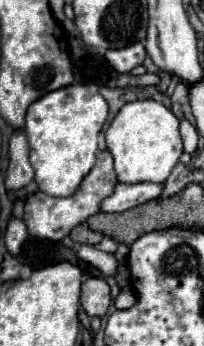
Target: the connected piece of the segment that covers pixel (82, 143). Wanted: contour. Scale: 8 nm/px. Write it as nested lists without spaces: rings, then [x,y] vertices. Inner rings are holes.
[[[70,84],[34,100],[26,112],[24,132],[30,142],[30,162],[38,188],[52,196],[72,196],[82,178],[92,170],[98,134],[108,118],[108,102],[90,94],[86,84]]]

